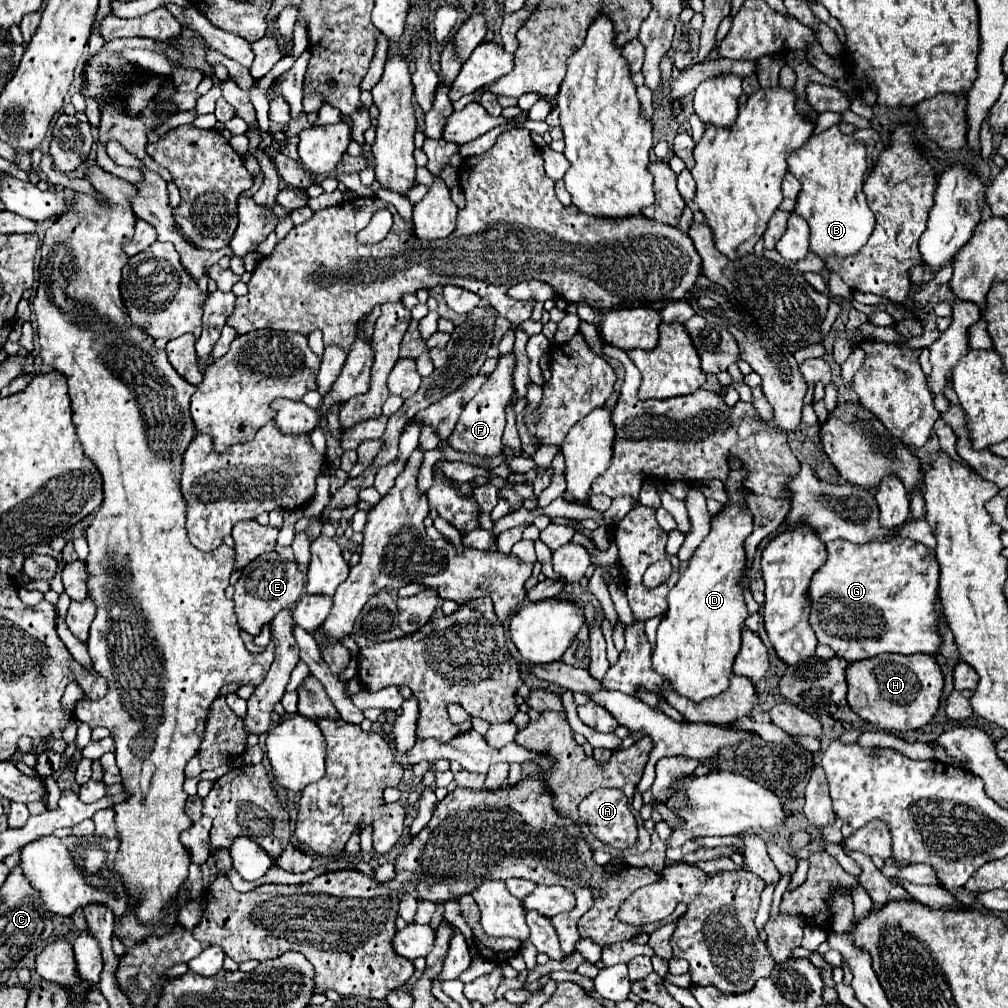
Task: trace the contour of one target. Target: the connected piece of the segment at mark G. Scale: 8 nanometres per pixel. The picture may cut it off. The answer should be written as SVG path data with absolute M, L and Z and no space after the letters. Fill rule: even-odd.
M901 536L893 538L891 542L871 542L865 546L855 546L847 540L835 540L827 544L827 552L827 562L813 574L809 584L811 626L821 644L831 646L835 654L847 662L873 658L883 652L937 654L941 636L933 604L939 586L939 566L923 544Z

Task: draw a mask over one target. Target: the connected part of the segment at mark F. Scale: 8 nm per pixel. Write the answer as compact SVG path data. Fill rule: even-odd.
M513 354L501 356L495 372L481 386L481 390L473 396L473 400L463 408L459 422L447 440L453 450L477 454L481 458L493 458L503 452L501 436L503 436L503 428L505 428L505 406L511 402L513 392L515 392L513 390L513 364L515 364Z

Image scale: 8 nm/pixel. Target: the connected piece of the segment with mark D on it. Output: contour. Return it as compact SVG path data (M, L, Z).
M747 468L731 470L729 478L725 480L725 492L729 496L723 510L715 516L711 516L711 530L699 544L699 548L693 552L689 560L689 568L681 574L679 582L673 586L673 590L667 594L669 608L657 628L657 644L653 650L653 668L659 672L665 680L671 680L671 686L677 694L687 696L693 702L701 702L705 698L713 698L727 690L729 678L731 678L731 666L733 660L741 648L741 630L745 624L745 618L749 616L743 600L743 586L741 580L745 576L747 568L747 554L743 548L745 538L753 532L753 518L751 512L745 506L745 478Z

